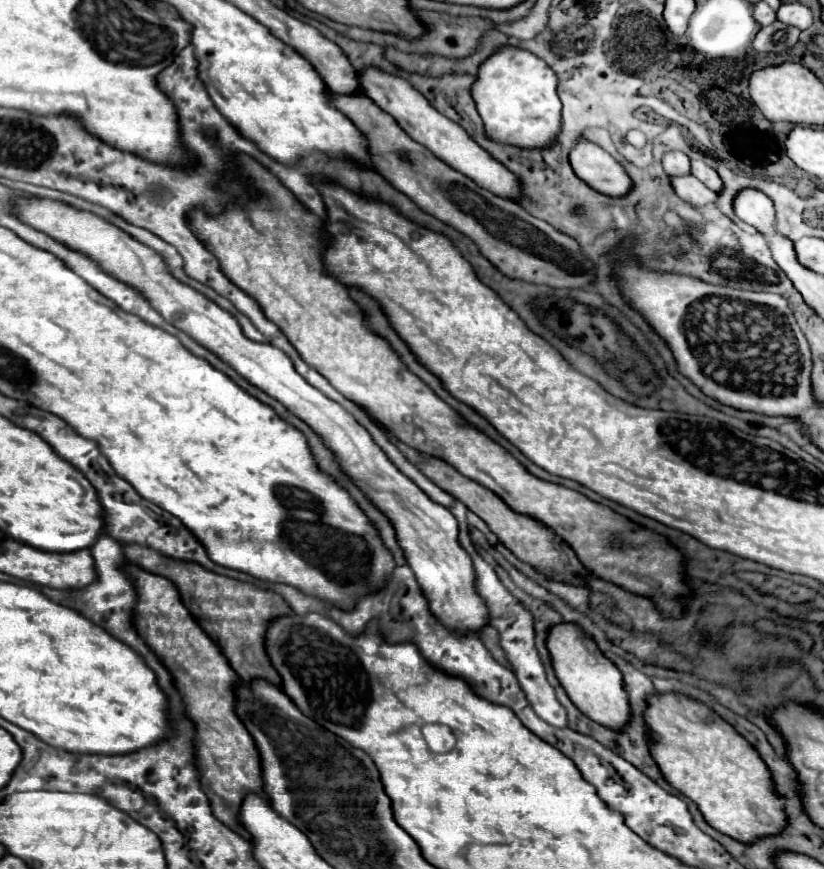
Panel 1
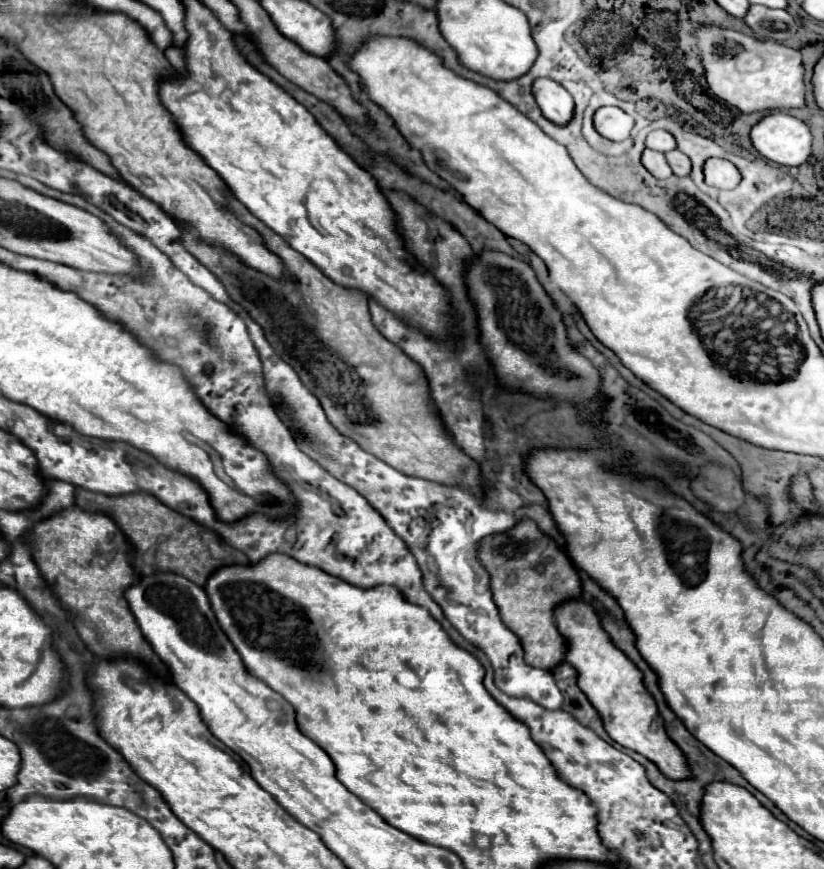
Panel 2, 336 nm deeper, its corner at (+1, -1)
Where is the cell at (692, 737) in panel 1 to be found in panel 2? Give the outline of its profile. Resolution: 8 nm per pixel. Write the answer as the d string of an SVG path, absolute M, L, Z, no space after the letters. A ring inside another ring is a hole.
M583 600L565 602L563 608L555 610L555 620L557 628L567 638L569 650L565 660L577 668L579 686L589 698L589 702L595 706L595 710L601 714L607 734L617 744L649 758L667 778L689 780L689 762L681 748L667 736L655 698L643 684L641 670L637 670L637 666L629 662L629 658L611 644L595 610L587 606Z

